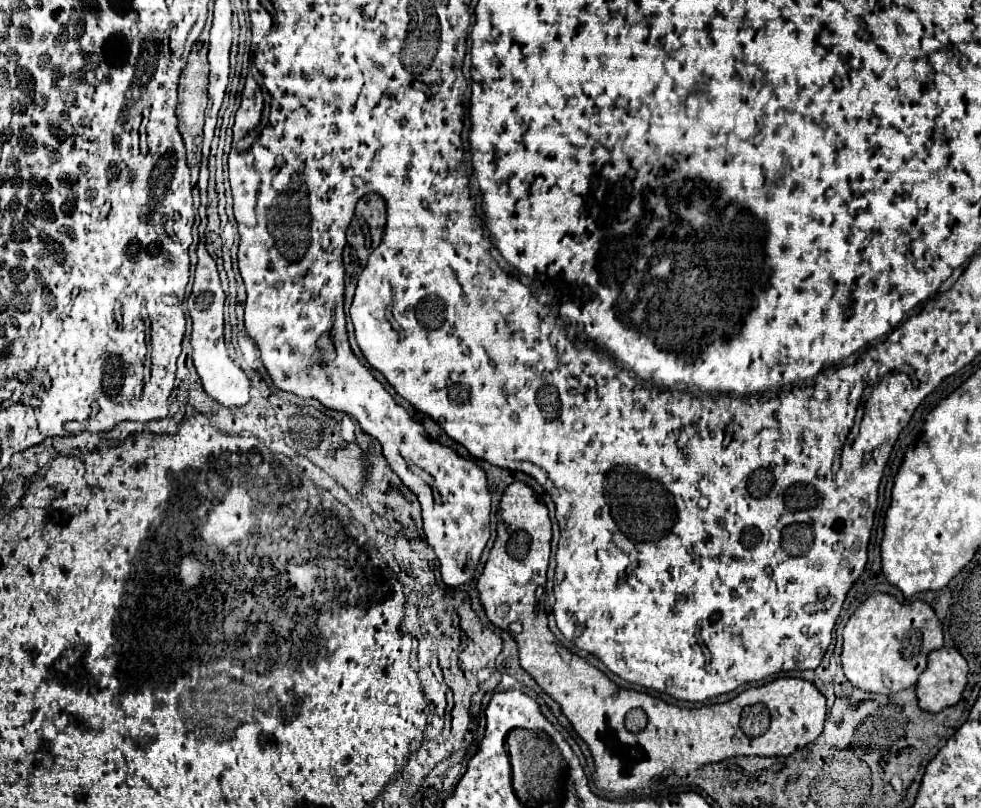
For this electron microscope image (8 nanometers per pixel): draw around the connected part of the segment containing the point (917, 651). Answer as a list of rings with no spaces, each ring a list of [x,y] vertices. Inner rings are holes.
[[[874,593],[844,627],[842,669],[846,679],[868,693],[892,695],[916,685],[928,653],[942,647],[942,627],[934,609],[922,601],[902,605],[888,593]]]

